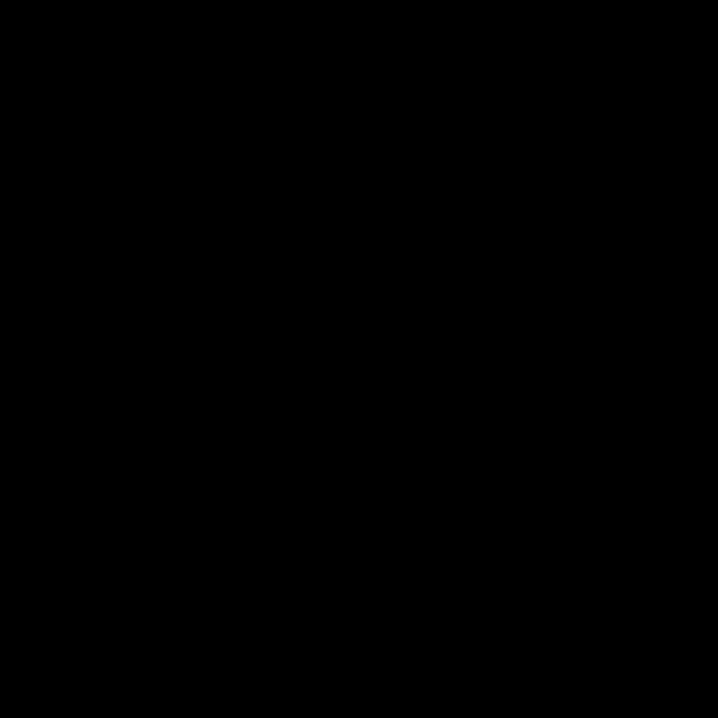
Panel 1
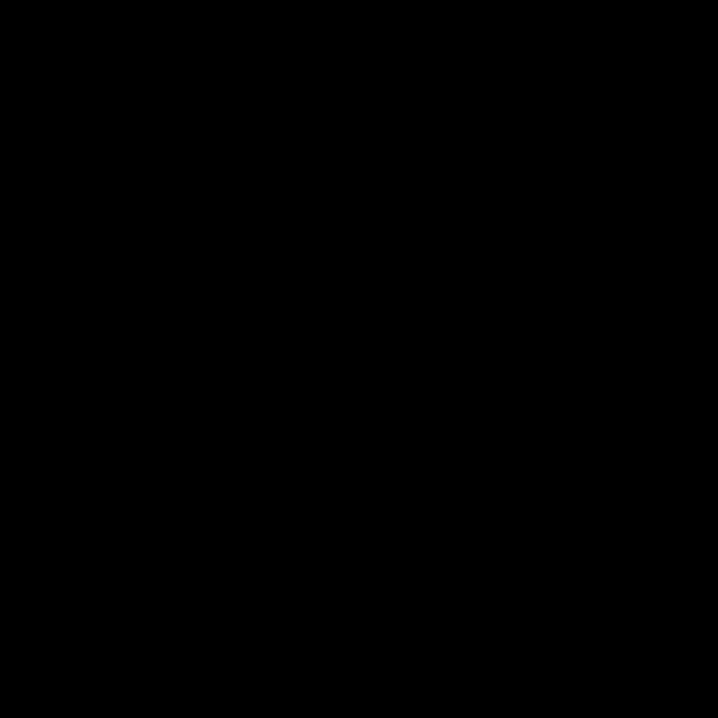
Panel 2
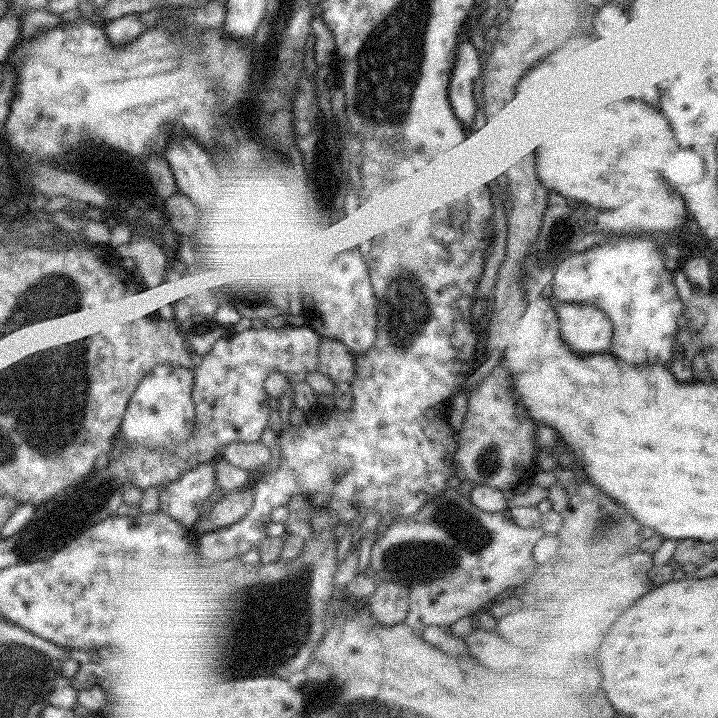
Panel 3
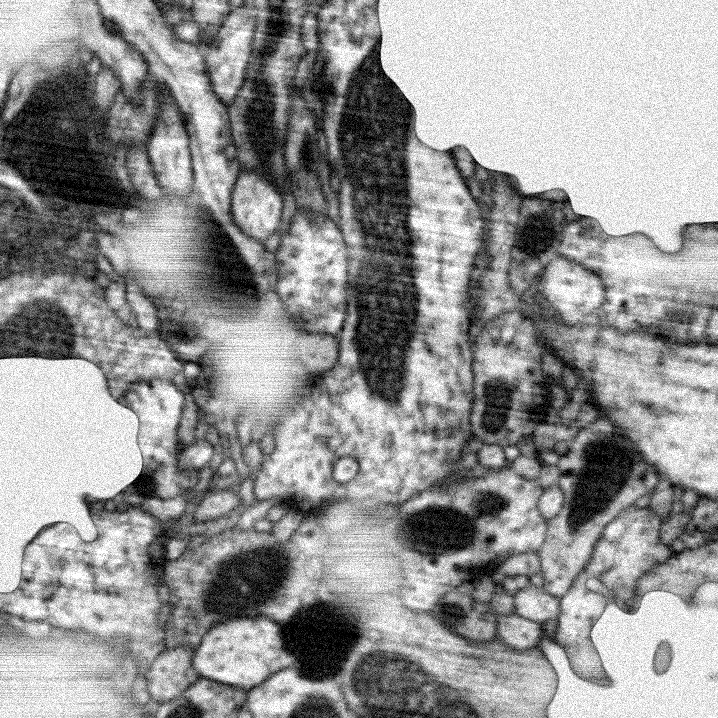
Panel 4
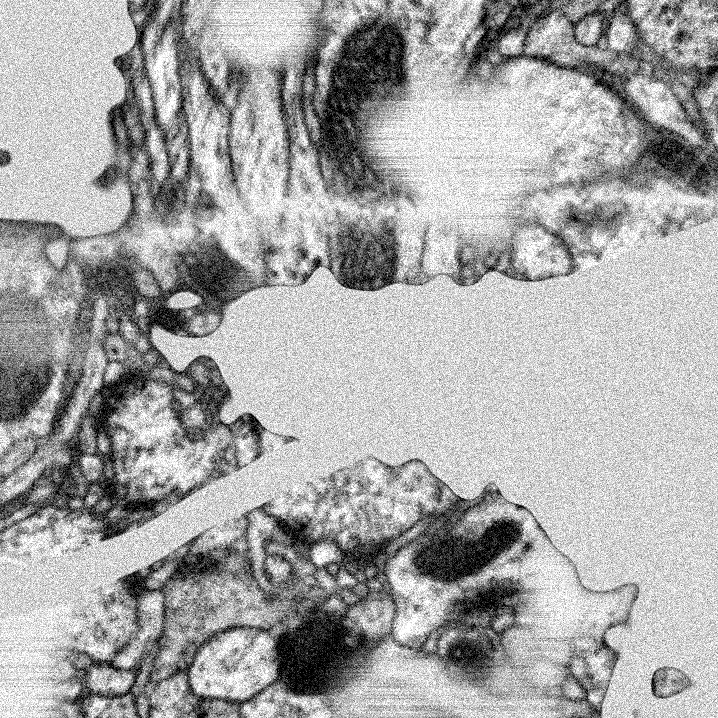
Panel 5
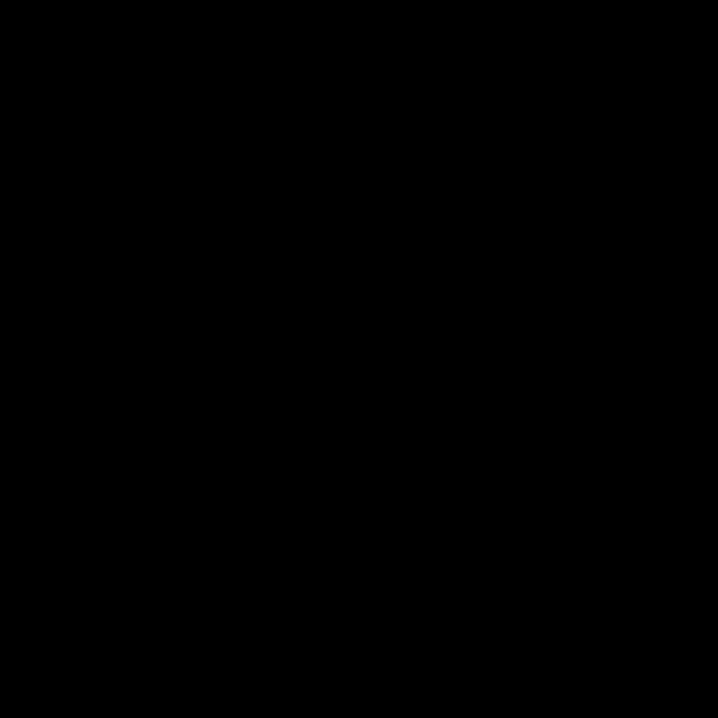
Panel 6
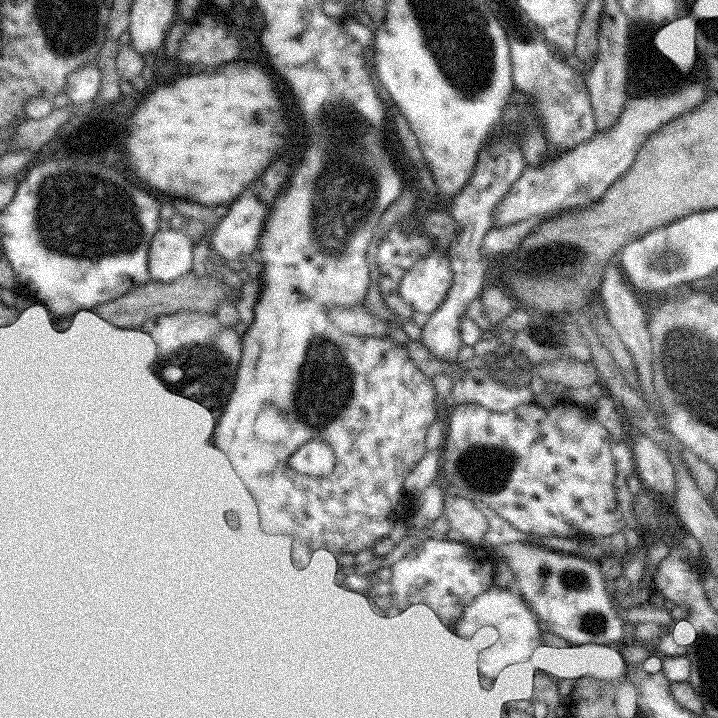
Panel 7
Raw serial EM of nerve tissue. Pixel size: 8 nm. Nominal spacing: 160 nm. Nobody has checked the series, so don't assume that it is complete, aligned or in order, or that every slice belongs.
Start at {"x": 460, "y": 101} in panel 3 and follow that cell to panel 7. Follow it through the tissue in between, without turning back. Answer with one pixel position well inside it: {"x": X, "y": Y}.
{"x": 240, "y": 232}

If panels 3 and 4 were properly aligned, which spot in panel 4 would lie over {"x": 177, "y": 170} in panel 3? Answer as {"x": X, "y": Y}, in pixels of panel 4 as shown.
{"x": 168, "y": 192}

